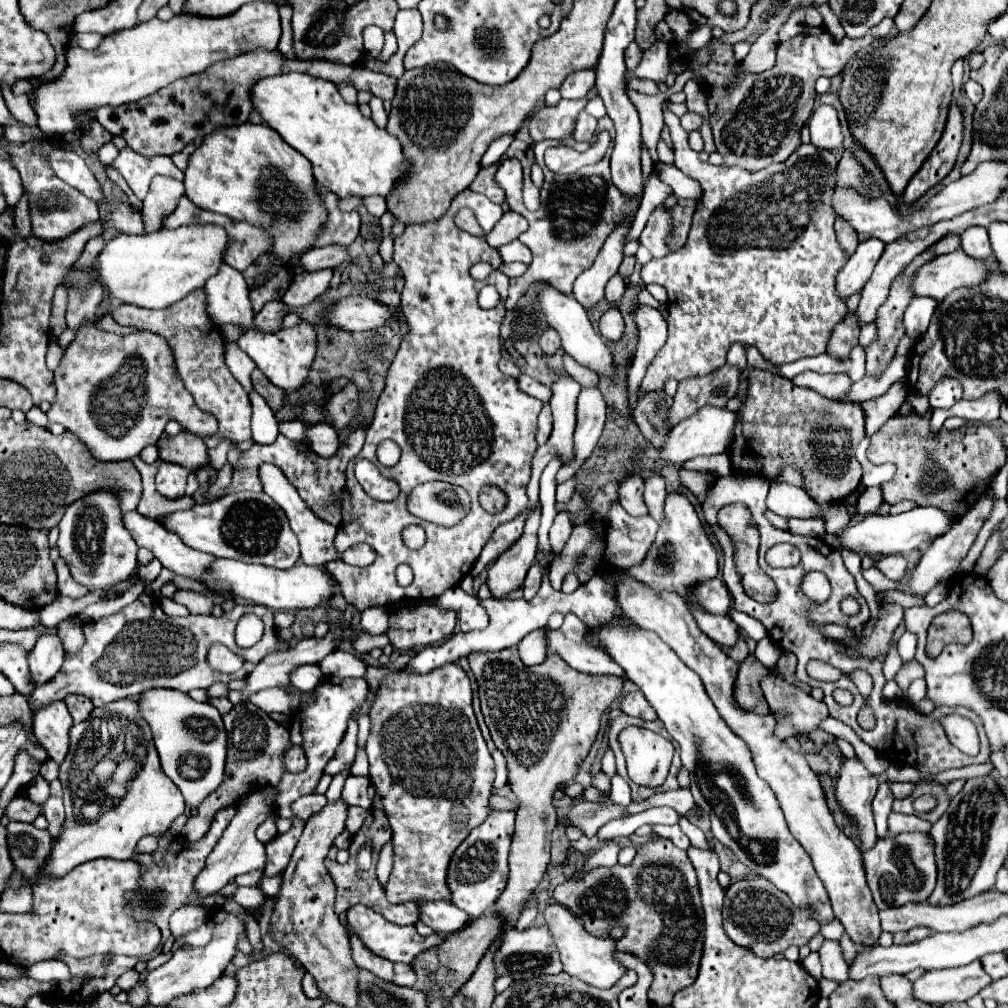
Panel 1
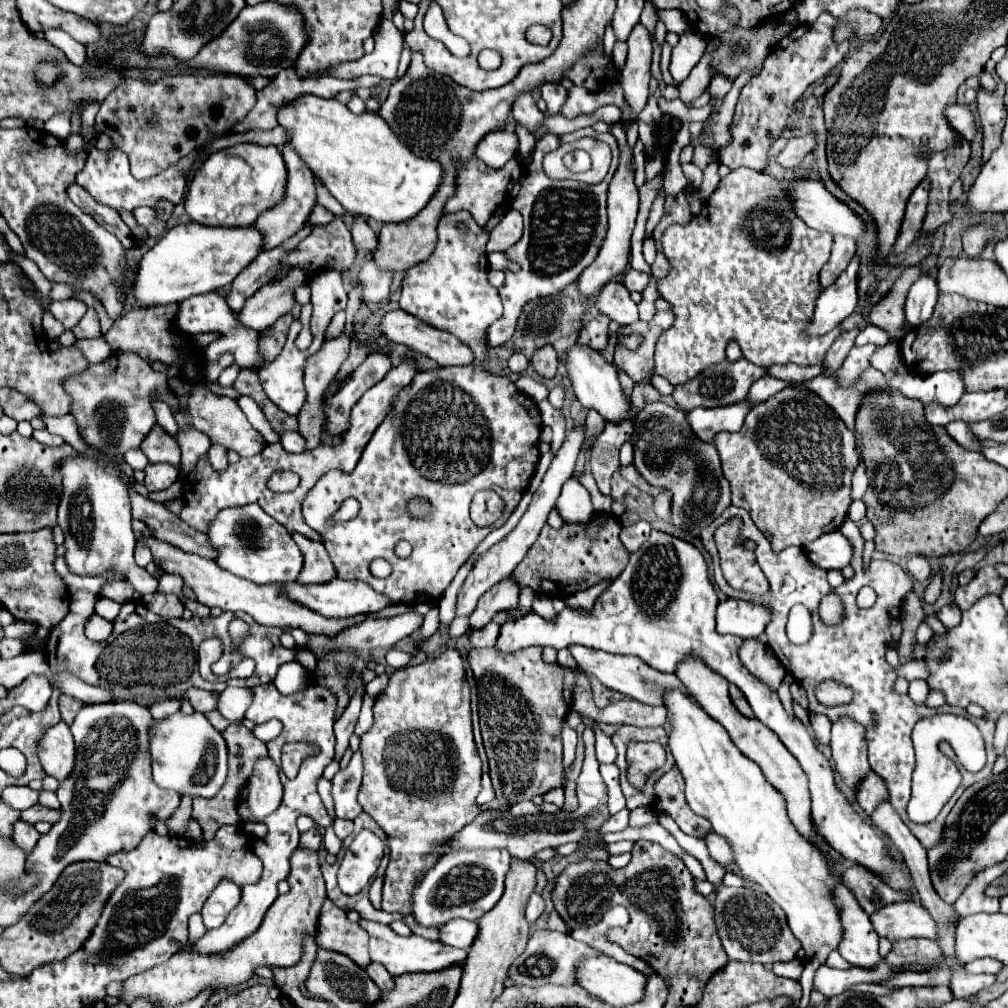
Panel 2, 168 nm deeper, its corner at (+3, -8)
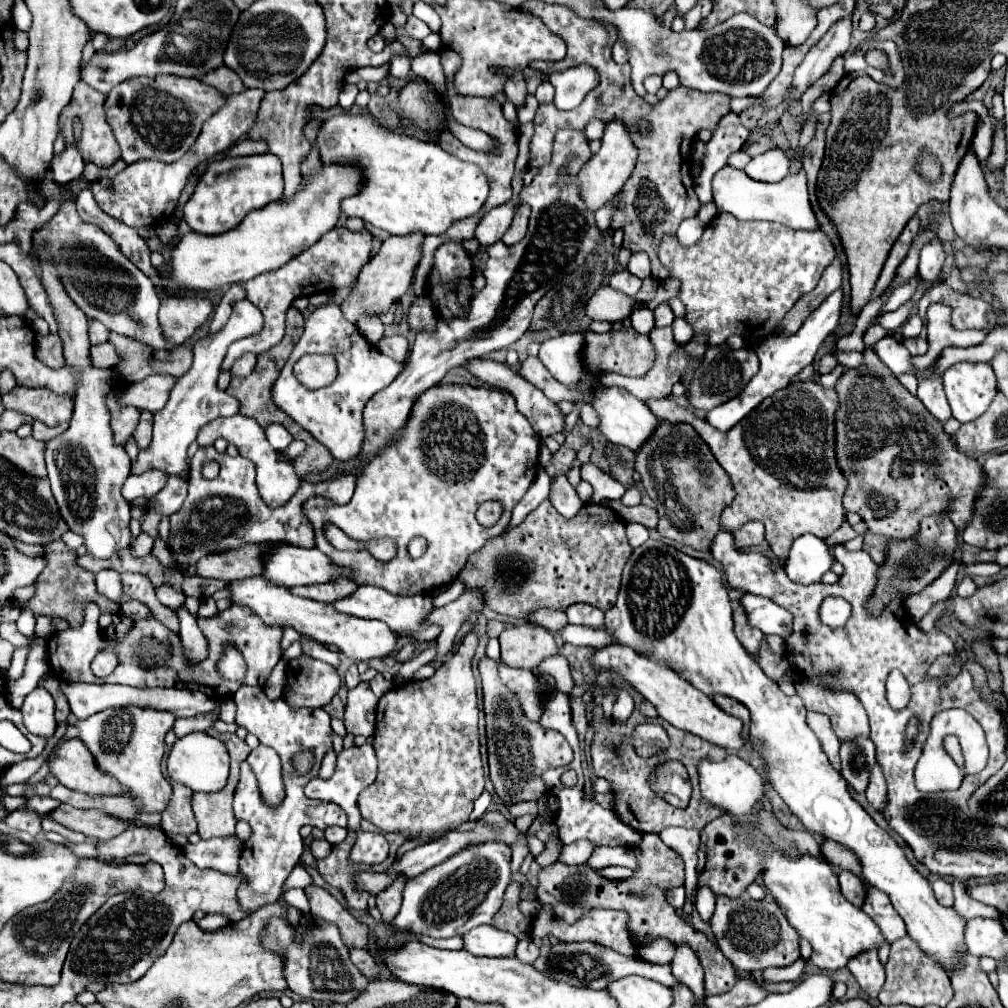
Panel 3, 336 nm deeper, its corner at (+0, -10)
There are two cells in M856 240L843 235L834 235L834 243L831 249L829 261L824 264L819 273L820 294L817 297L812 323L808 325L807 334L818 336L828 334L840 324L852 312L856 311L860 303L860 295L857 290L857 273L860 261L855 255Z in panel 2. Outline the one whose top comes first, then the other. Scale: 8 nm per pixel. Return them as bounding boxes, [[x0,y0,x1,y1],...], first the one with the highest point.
[[819,235,856,291],[807,256,860,336]]

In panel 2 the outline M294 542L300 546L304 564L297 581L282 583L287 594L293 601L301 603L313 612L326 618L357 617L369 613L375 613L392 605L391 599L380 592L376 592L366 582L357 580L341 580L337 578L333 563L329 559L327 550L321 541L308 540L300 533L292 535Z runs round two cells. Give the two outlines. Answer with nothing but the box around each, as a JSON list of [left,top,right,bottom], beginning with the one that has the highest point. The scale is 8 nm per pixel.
[[292,533,337,584],[282,578,392,618]]

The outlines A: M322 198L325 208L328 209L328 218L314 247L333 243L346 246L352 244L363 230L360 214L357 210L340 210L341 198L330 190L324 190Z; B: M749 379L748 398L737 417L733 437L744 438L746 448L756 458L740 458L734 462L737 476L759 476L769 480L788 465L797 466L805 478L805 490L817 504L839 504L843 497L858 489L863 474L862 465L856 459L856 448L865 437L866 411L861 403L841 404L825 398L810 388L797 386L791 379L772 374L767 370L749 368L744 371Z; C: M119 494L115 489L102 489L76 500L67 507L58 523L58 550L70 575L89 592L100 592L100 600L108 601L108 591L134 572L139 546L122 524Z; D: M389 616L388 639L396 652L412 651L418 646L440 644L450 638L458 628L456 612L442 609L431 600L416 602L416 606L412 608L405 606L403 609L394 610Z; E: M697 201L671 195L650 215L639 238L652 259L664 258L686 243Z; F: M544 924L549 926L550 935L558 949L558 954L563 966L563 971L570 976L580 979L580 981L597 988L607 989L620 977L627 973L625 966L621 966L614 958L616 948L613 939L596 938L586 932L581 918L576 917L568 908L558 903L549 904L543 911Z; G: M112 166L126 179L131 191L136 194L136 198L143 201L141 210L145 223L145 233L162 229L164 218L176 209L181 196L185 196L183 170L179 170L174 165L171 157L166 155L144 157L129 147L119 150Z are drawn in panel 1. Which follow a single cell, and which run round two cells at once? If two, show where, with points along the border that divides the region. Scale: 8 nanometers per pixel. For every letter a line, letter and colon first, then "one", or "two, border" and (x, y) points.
A: one
B: one
C: one
D: one
E: two, border (663, 204), (671, 209), (672, 214), (673, 230), (668, 239), (668, 244), (672, 251)
F: one
G: two, border (182, 181), (166, 174), (158, 174), (149, 183), (143, 200)

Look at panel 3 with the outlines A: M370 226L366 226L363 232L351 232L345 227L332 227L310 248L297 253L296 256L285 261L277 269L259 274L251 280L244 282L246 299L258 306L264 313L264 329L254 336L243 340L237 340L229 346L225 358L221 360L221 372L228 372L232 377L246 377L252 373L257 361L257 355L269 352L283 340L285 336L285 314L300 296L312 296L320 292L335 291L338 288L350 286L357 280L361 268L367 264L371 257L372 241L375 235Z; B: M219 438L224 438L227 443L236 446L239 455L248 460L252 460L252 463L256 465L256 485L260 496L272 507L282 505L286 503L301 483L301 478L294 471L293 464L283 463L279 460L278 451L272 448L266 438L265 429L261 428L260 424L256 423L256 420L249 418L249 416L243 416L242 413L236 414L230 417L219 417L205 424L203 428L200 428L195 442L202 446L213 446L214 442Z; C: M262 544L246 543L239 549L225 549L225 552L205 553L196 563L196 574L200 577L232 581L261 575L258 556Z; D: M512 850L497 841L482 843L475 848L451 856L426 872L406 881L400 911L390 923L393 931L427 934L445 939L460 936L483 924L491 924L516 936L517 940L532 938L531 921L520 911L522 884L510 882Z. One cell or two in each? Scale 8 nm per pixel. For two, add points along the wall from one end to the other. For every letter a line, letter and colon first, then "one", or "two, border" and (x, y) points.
A: two, border (256, 355), (250, 353), (243, 354), (231, 366), (230, 370)
B: one
C: one
D: two, border (511, 882), (503, 893), (501, 906), (491, 918), (491, 923)

